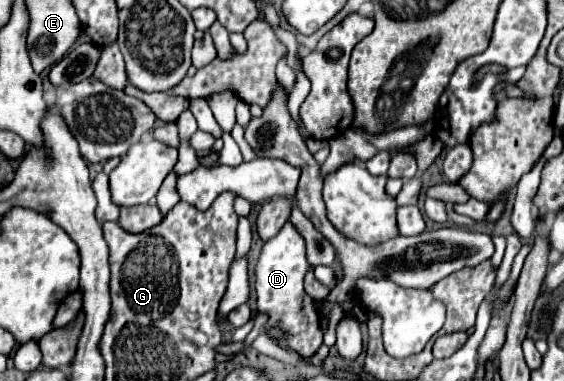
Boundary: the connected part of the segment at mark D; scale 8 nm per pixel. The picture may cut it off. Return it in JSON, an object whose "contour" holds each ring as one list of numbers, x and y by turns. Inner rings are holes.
{"contour":[[287,223,283,229,265,241,261,257,255,267,255,289,257,289,257,311,267,315,263,331,279,327,283,337,275,337,275,343,287,351,295,351,307,365,311,357,323,345,323,331,319,325,319,309,315,299,311,299,303,289,303,277,309,271,305,259,305,241,297,229]]}

